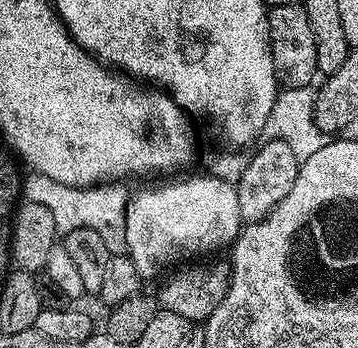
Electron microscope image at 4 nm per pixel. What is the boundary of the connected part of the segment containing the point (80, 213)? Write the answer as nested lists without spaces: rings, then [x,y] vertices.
[[[31,171],[26,174],[21,190],[22,196],[33,203],[41,203],[41,207],[49,207],[53,214],[56,230],[66,231],[89,227],[105,239],[109,251],[119,255],[127,248],[126,243],[126,215],[129,200],[129,189],[123,183],[104,183],[101,185],[87,185],[79,189],[76,185],[57,183],[45,175]]]

